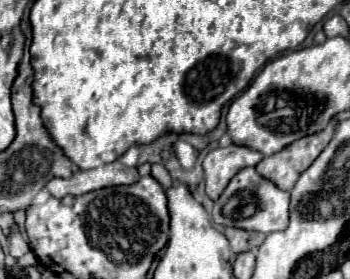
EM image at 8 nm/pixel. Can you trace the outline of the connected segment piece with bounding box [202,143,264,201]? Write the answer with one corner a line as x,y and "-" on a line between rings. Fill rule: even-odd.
226,145
212,149
204,157
204,175
206,175
206,193
212,201
220,197
220,193
226,189
230,179
242,171
244,167
256,167
264,155
260,151
254,151
246,145

